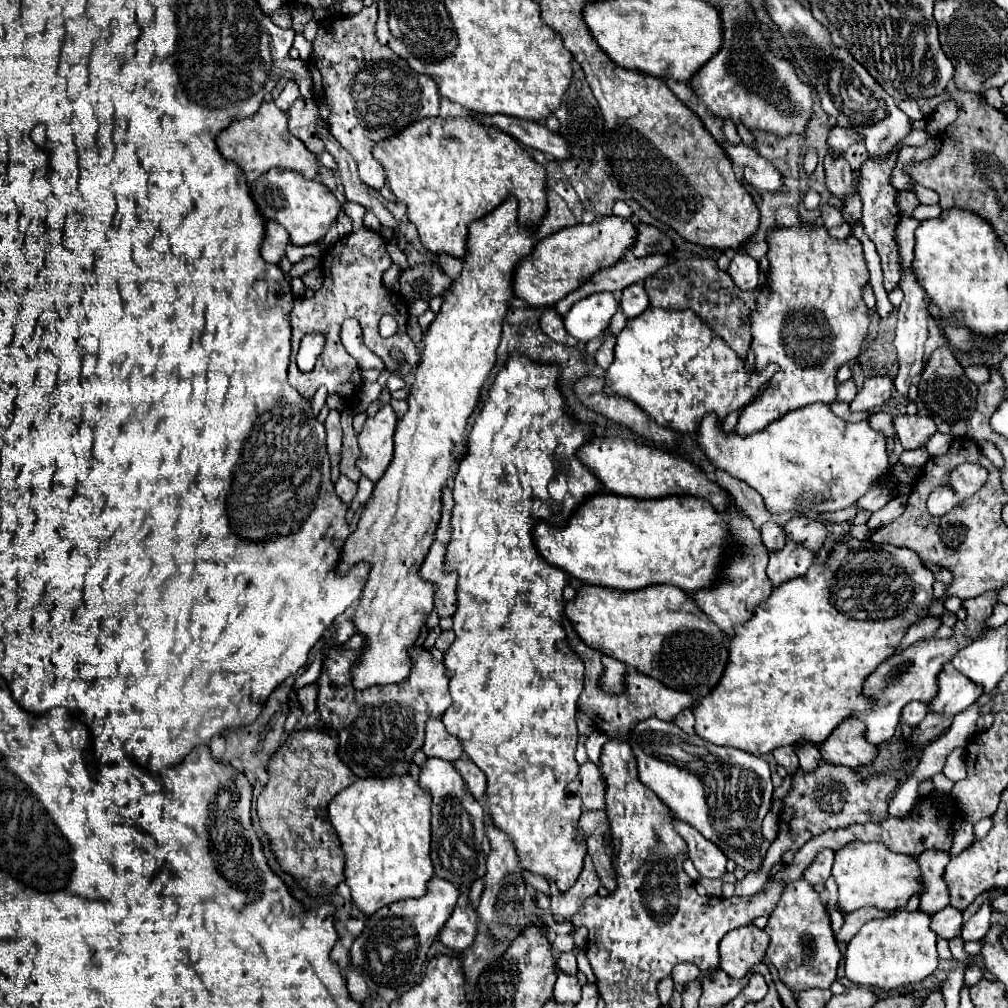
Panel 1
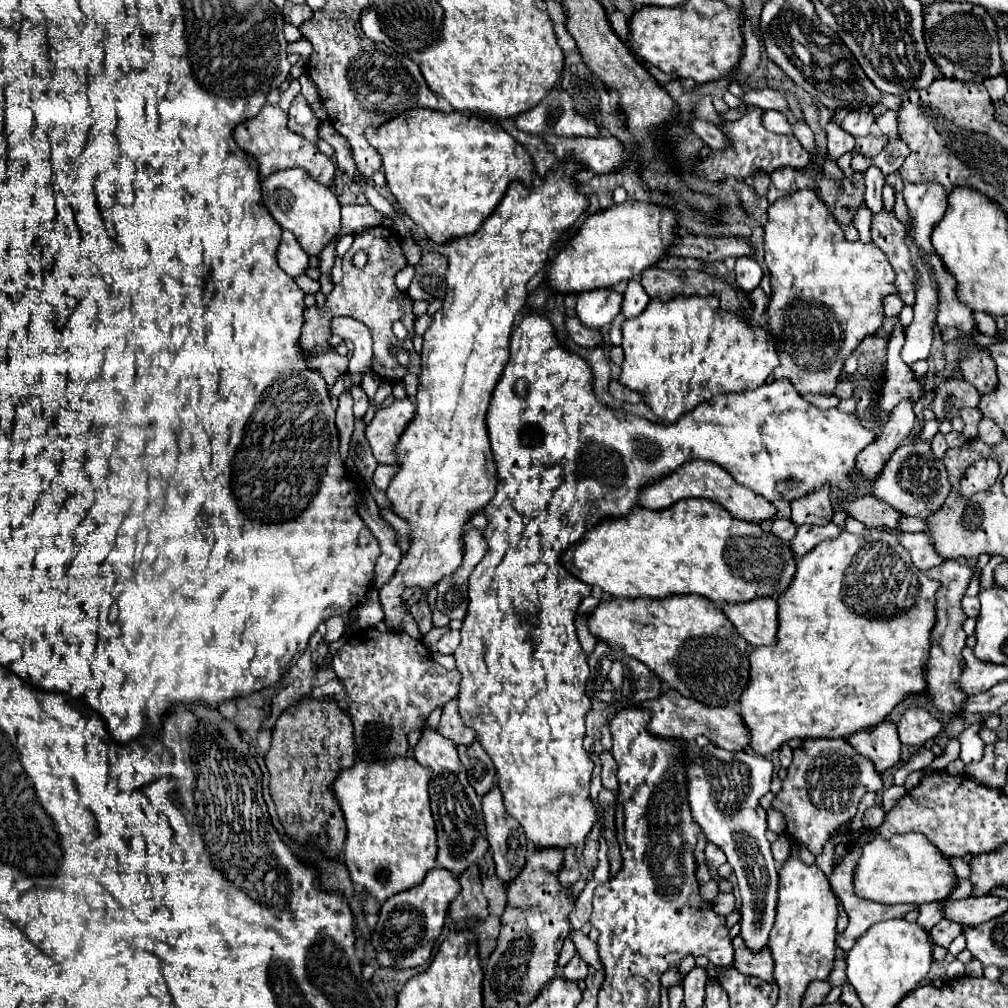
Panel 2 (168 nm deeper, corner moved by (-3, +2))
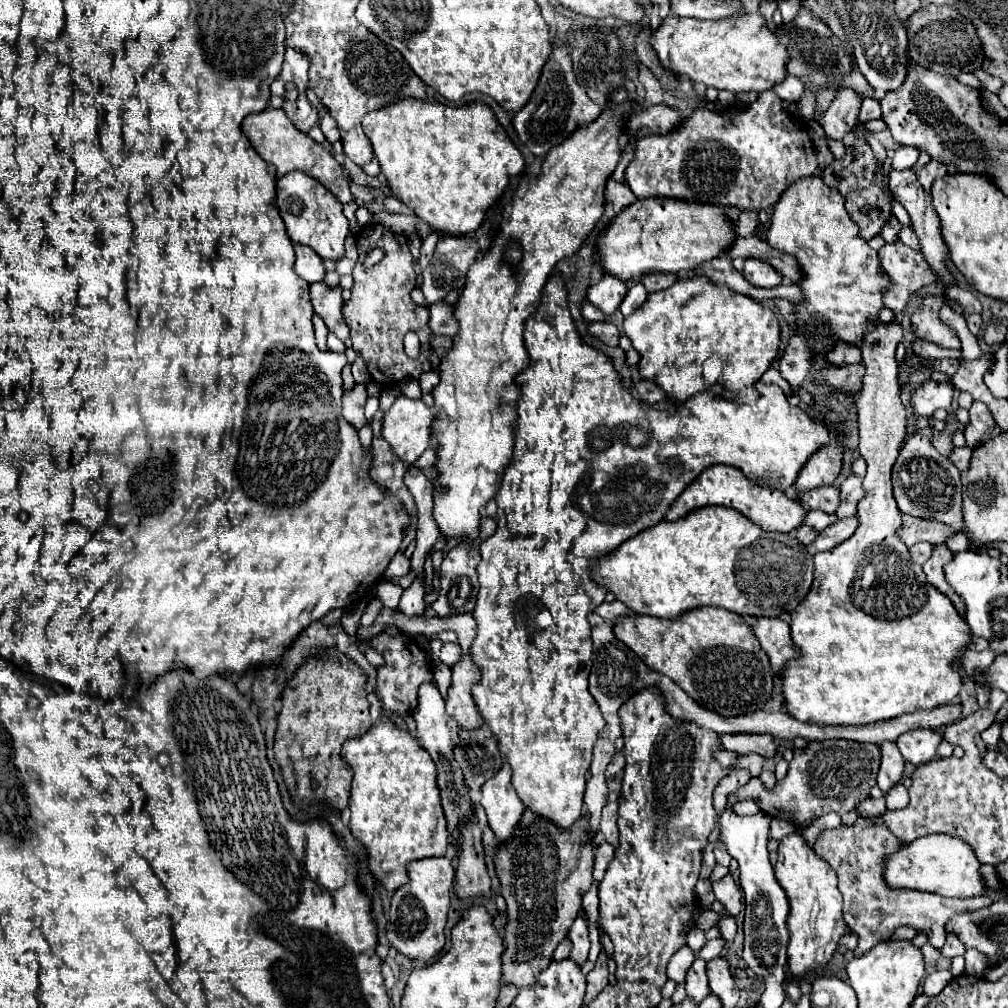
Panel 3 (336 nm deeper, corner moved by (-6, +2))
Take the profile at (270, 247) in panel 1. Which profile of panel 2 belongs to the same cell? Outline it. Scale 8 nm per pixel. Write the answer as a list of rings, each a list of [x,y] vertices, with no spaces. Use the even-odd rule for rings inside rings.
[[[287,230],[283,232],[283,238],[281,238],[281,244],[279,244],[279,250],[277,250],[277,260],[279,260],[279,266],[291,278],[305,274],[305,270],[309,268],[307,252],[303,252],[303,248],[299,248],[299,242]]]

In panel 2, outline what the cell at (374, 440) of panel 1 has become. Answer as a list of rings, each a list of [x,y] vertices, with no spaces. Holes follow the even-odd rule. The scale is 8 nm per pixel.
[[[393,400],[389,406],[379,408],[375,418],[367,424],[367,440],[379,464],[395,464],[395,444],[415,418],[415,404],[411,400]]]

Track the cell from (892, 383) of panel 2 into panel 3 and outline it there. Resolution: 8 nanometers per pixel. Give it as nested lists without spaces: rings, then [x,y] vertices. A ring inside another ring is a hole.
[[[928,380],[924,384],[920,384],[918,388],[912,390],[910,396],[910,404],[916,416],[924,416],[924,418],[932,418],[932,414],[938,408],[948,408],[952,402],[952,384],[940,384],[934,380]]]

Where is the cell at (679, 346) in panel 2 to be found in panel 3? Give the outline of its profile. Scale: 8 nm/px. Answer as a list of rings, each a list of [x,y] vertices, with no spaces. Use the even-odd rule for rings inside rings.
[[[692,276],[688,280],[678,280],[678,284],[662,292],[652,292],[646,304],[624,320],[622,332],[630,338],[632,346],[640,354],[640,362],[638,362],[640,376],[644,380],[652,380],[654,384],[658,384],[666,392],[672,408],[678,408],[690,396],[704,390],[706,376],[717,378],[716,384],[724,388],[722,394],[728,400],[754,404],[758,400],[756,382],[762,378],[762,374],[768,370],[772,360],[778,356],[780,324],[770,308],[758,304],[750,296],[742,296],[738,292],[728,290],[726,286],[716,286],[710,284],[710,280]]]

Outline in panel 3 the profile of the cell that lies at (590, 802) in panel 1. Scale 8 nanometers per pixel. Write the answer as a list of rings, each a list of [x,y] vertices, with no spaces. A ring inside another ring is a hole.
[[[616,754],[616,756],[612,758],[612,762],[608,764],[608,768],[606,768],[606,778],[612,780],[616,774],[620,774],[622,768],[624,768],[624,756],[622,756],[622,754]]]

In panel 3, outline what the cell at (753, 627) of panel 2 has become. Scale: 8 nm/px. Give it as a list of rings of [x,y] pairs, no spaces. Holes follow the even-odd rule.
[[[758,616],[756,622],[750,626],[754,636],[758,638],[762,650],[770,658],[770,666],[776,674],[780,674],[782,664],[794,656],[798,656],[796,646],[790,638],[790,626],[782,618],[766,618]]]

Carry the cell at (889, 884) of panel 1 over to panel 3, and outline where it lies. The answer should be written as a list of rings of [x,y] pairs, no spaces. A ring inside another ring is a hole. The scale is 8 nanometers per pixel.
[[[948,834],[922,836],[884,858],[884,880],[890,890],[920,890],[948,898],[970,898],[984,892],[980,878],[980,862],[970,846]]]

